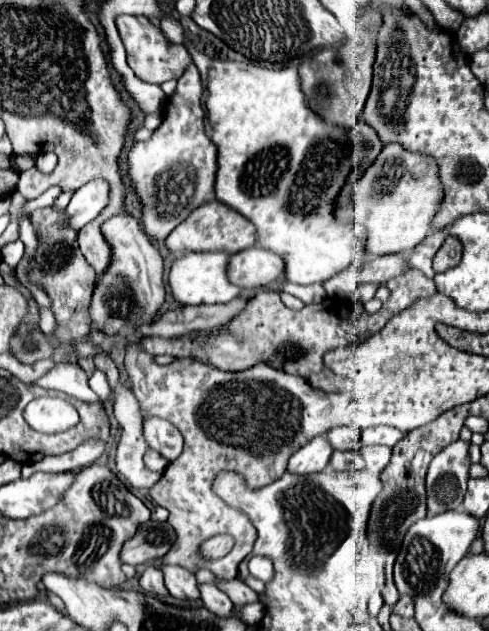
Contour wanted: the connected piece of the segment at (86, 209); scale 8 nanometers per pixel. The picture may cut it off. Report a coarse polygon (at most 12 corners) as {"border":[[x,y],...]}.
{"border":[[103,179],[77,189],[65,209],[79,231],[107,207],[111,185]]}

